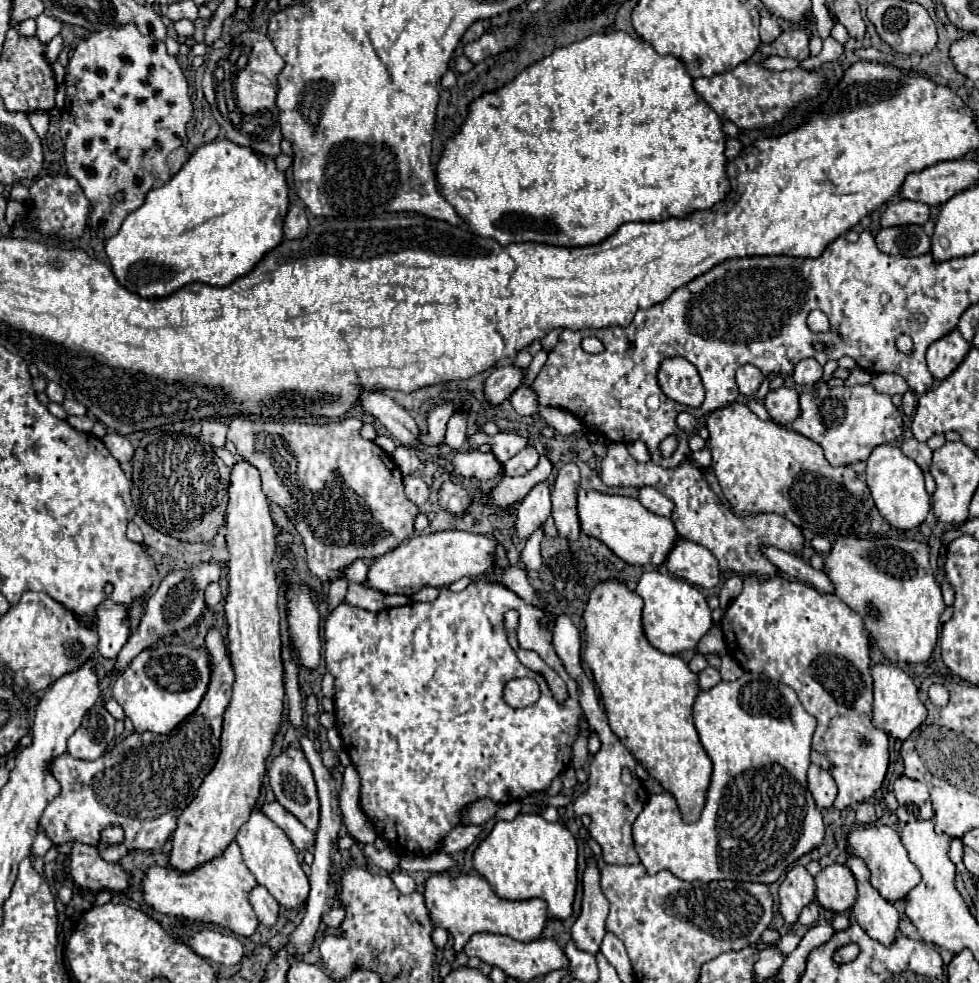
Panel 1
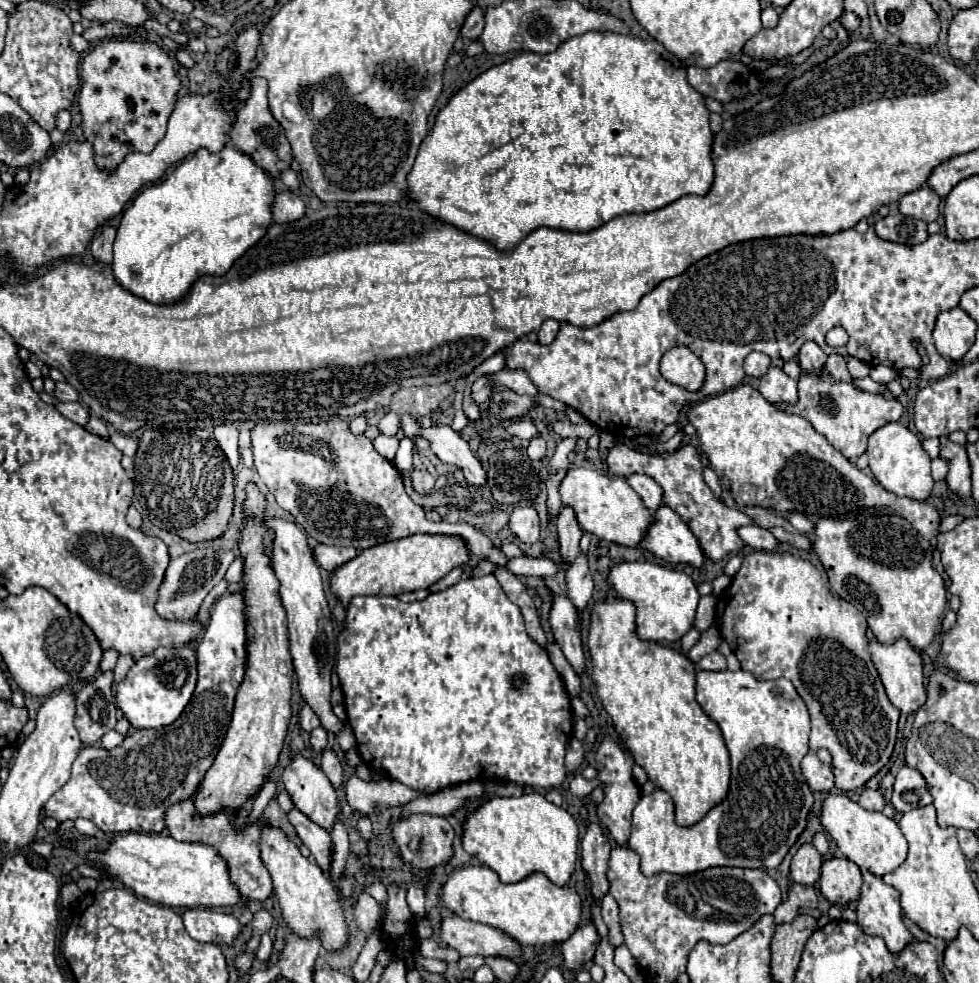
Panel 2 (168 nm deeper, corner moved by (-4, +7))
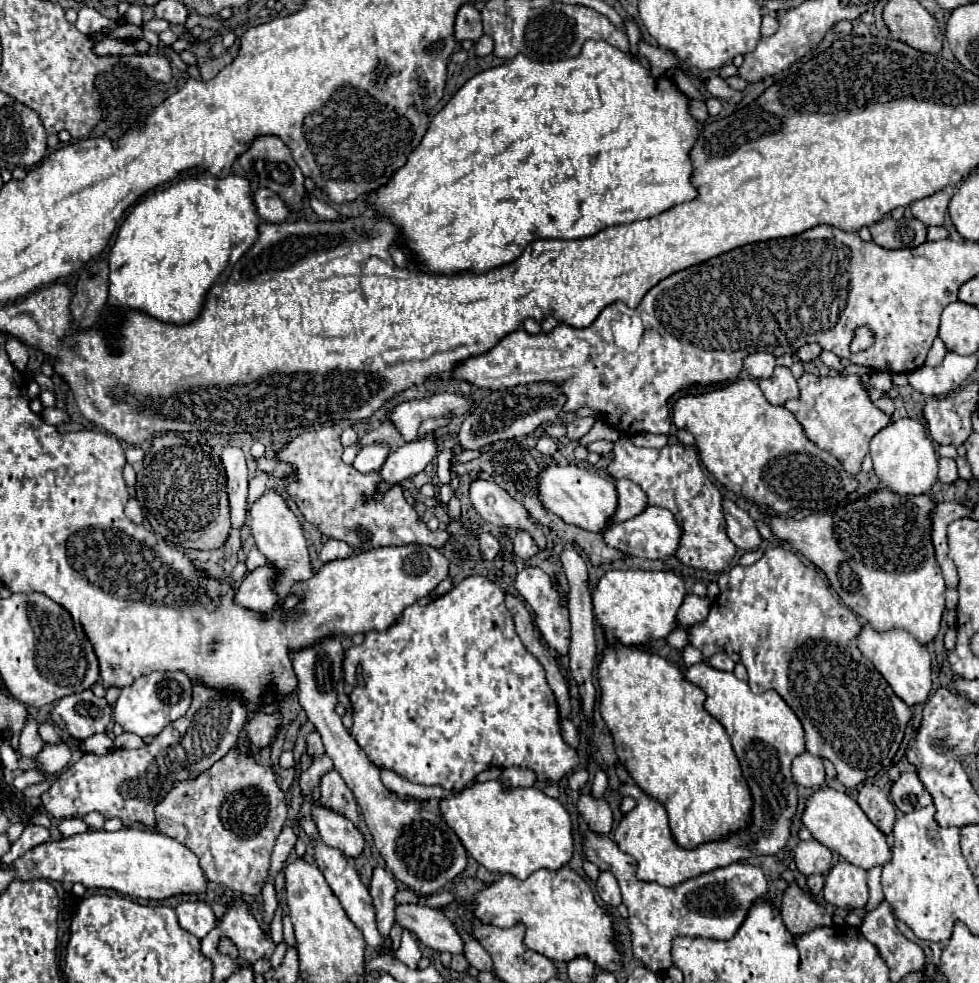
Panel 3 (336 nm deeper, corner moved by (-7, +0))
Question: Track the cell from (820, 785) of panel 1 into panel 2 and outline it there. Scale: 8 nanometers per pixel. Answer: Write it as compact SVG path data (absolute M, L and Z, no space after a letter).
M814 751L806 753L806 757L800 763L802 775L806 779L806 783L810 785L812 791L824 791L828 793L834 787L834 775L832 769L828 765L824 765Z

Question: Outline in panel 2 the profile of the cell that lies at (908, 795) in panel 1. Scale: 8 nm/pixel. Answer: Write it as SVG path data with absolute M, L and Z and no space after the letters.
M904 765L896 773L896 783L894 783L894 793L892 793L892 805L900 813L912 811L912 809L924 805L924 801L928 801L928 797L924 797L926 791L928 791L926 779L916 769Z

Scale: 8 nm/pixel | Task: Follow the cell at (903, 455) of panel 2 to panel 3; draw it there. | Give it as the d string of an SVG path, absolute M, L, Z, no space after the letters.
M913 418L893 420L871 440L871 458L873 470L879 480L899 496L919 496L927 494L937 480L937 454L931 440L925 434L921 422Z

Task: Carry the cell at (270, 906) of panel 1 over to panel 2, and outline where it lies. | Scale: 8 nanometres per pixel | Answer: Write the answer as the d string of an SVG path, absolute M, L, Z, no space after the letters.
M192 795L166 809L166 829L176 841L196 841L196 843L214 847L216 853L220 853L220 857L224 857L224 861L228 865L230 881L242 893L242 897L264 901L272 895L272 879L260 859L260 837L262 837L262 827L266 825L266 821L264 819L254 821L254 823L246 821L246 823L242 823L242 827L236 827L240 811L242 809L238 809L236 813L220 811L220 813L212 813L212 815L198 815L196 807L194 807L194 795Z

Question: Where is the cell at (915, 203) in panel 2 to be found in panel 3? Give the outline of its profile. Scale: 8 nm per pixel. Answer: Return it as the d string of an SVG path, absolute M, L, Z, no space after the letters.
M939 190L933 196L927 196L923 200L913 202L909 208L911 208L911 214L917 220L921 220L925 226L943 226L949 200L951 200L951 192Z

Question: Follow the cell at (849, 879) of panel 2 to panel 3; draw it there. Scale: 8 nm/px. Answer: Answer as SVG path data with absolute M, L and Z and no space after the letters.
M849 862L835 864L825 876L825 900L837 908L863 908L869 900L867 870Z

